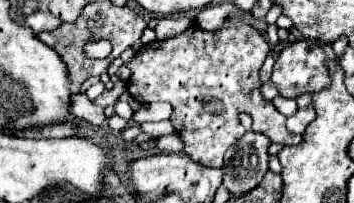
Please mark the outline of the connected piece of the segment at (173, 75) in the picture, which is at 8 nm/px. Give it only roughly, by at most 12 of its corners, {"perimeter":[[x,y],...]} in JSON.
{"perimeter":[[244,21],[190,27],[128,63],[128,93],[172,103],[184,153],[220,169],[252,131],[302,143],[260,97],[272,47]]}

